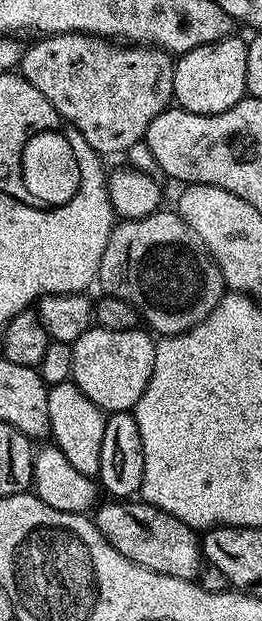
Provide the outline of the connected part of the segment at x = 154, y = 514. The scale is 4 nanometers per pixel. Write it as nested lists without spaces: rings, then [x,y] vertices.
[[[99,503],[92,519],[102,537],[113,548],[120,550],[120,554],[124,554],[124,558],[128,558],[148,570],[168,574],[172,578],[194,580],[199,575],[204,564],[204,557],[200,536],[195,529],[189,528],[180,518],[160,510],[155,504],[110,503],[114,504]]]

